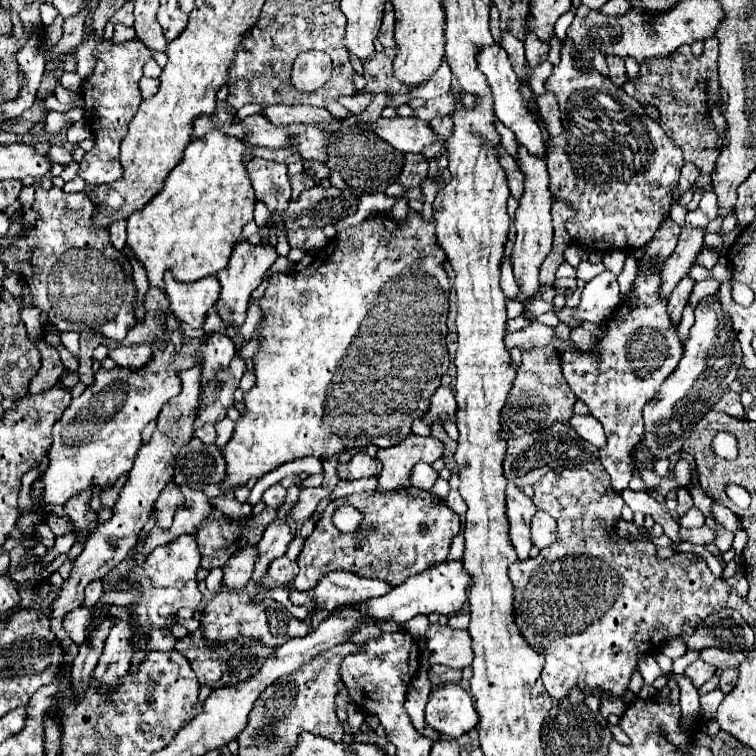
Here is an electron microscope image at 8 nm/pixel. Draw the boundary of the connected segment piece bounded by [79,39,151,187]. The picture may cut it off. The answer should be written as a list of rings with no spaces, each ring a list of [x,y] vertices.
[[[125,41],[119,45],[113,45],[109,51],[97,55],[105,63],[103,75],[91,75],[83,83],[83,99],[85,99],[85,117],[93,127],[95,135],[95,147],[85,153],[83,161],[79,163],[79,177],[85,179],[89,185],[101,185],[111,183],[123,175],[121,163],[119,163],[119,145],[121,139],[127,135],[127,125],[137,113],[137,107],[141,103],[141,91],[139,91],[139,79],[143,77],[143,65],[151,59],[151,49],[147,49],[141,41]]]

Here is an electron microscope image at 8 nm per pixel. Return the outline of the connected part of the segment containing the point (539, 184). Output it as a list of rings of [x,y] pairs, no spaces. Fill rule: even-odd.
[[[519,147],[519,163],[521,163],[521,171],[525,175],[525,193],[519,199],[519,209],[515,213],[517,239],[515,239],[509,259],[511,259],[513,275],[515,275],[515,281],[521,289],[521,293],[525,293],[527,299],[531,301],[539,293],[539,287],[541,287],[541,283],[539,283],[541,263],[551,251],[551,239],[553,239],[551,203],[553,203],[553,197],[549,195],[549,175],[547,175],[547,167],[545,167],[547,161],[533,157],[525,151],[525,147]]]

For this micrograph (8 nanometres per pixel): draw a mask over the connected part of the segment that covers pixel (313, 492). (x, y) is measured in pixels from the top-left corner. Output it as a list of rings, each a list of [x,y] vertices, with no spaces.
[[[309,487],[309,489],[303,489],[301,495],[299,495],[299,499],[297,499],[297,503],[293,505],[293,509],[289,513],[291,519],[297,521],[297,523],[309,519],[313,515],[313,511],[317,509],[319,501],[325,499],[325,497],[329,497],[329,489],[325,489],[325,487],[317,487],[317,489]]]

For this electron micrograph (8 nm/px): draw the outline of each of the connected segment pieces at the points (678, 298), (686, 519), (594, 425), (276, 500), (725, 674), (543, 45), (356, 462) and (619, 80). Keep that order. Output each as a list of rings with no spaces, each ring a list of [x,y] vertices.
[[[683,277],[683,279],[679,281],[679,285],[673,289],[673,293],[671,293],[669,301],[667,301],[667,311],[669,311],[669,317],[673,319],[673,325],[675,325],[675,327],[677,327],[679,321],[681,321],[681,313],[683,313],[683,309],[685,309],[685,305],[687,305],[687,299],[689,299],[691,291],[693,291],[693,285],[695,285],[693,279]]]
[[[693,507],[691,511],[687,511],[681,519],[679,519],[679,525],[681,527],[687,527],[687,529],[691,529],[691,527],[701,527],[705,523],[705,517],[703,517],[703,513],[697,509],[697,507]]]
[[[573,415],[569,419],[569,427],[573,427],[577,435],[581,435],[581,439],[585,439],[587,443],[593,443],[595,447],[605,445],[603,427],[597,419],[593,419],[593,415]]]
[[[275,483],[273,487],[269,487],[269,489],[263,493],[263,501],[267,503],[267,507],[277,509],[277,507],[281,507],[281,503],[285,501],[285,495],[287,495],[285,487],[283,487],[281,483]]]
[[[725,669],[721,671],[721,691],[723,693],[729,693],[737,683],[737,669]]]
[[[527,33],[527,39],[525,39],[527,63],[531,67],[535,67],[535,65],[539,65],[539,63],[543,63],[547,59],[547,53],[549,53],[549,43],[537,39],[535,33]]]
[[[359,451],[353,455],[353,459],[345,465],[337,465],[337,475],[339,479],[363,479],[363,477],[377,477],[381,473],[381,461],[375,457],[369,457],[365,451]]]
[[[607,57],[607,65],[609,65],[609,79],[617,85],[623,87],[623,83],[627,81],[627,71],[625,71],[625,63],[617,57]]]

